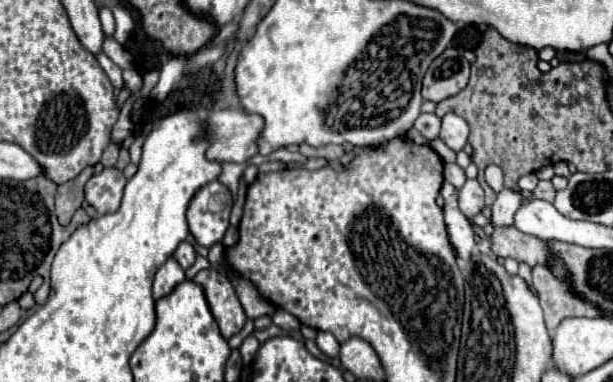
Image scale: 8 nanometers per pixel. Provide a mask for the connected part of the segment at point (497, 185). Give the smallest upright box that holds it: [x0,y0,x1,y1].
[485,166,503,192]

